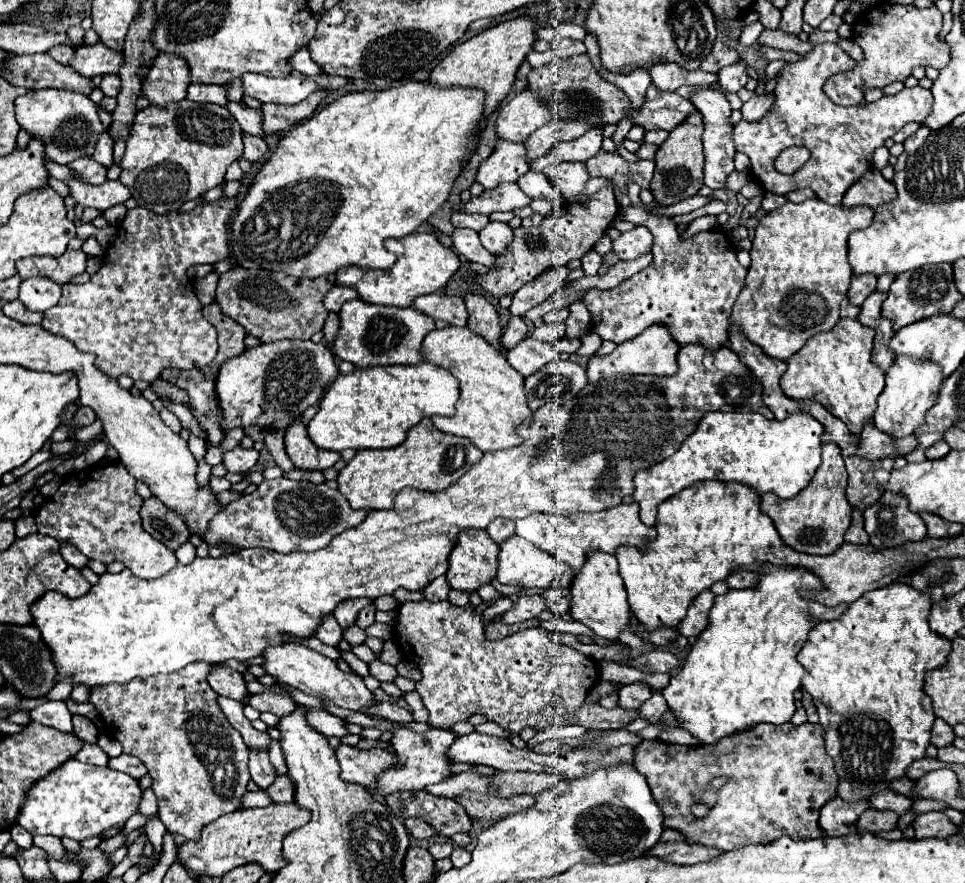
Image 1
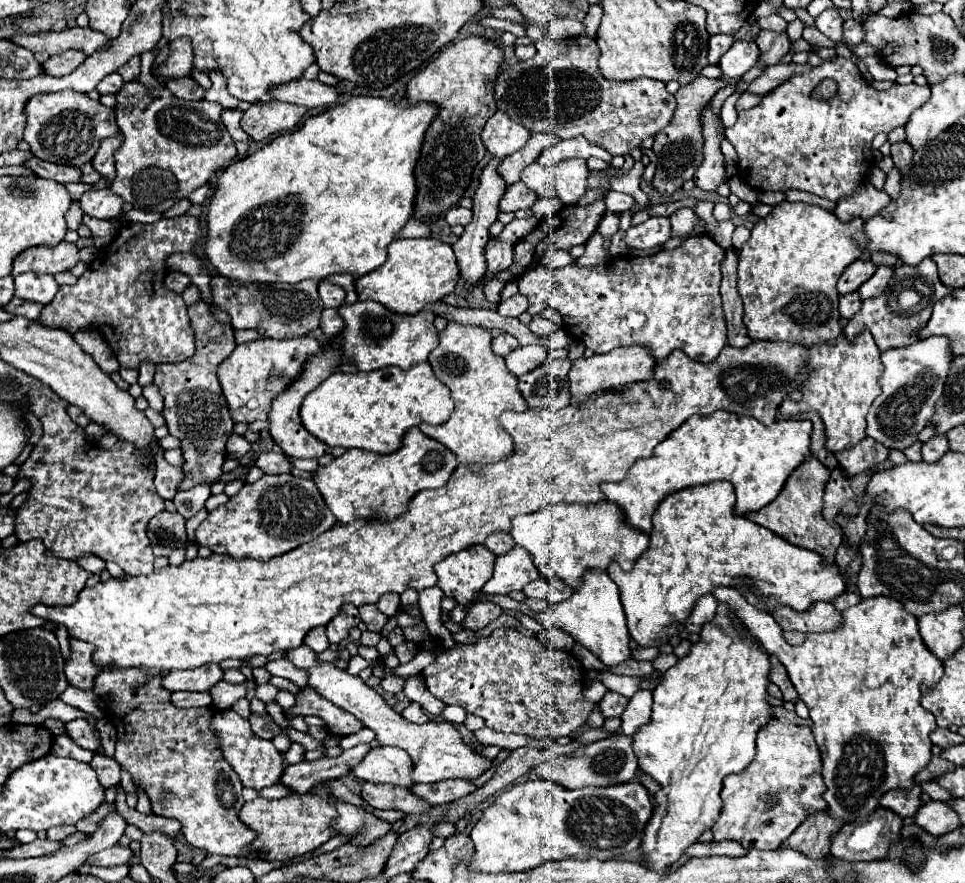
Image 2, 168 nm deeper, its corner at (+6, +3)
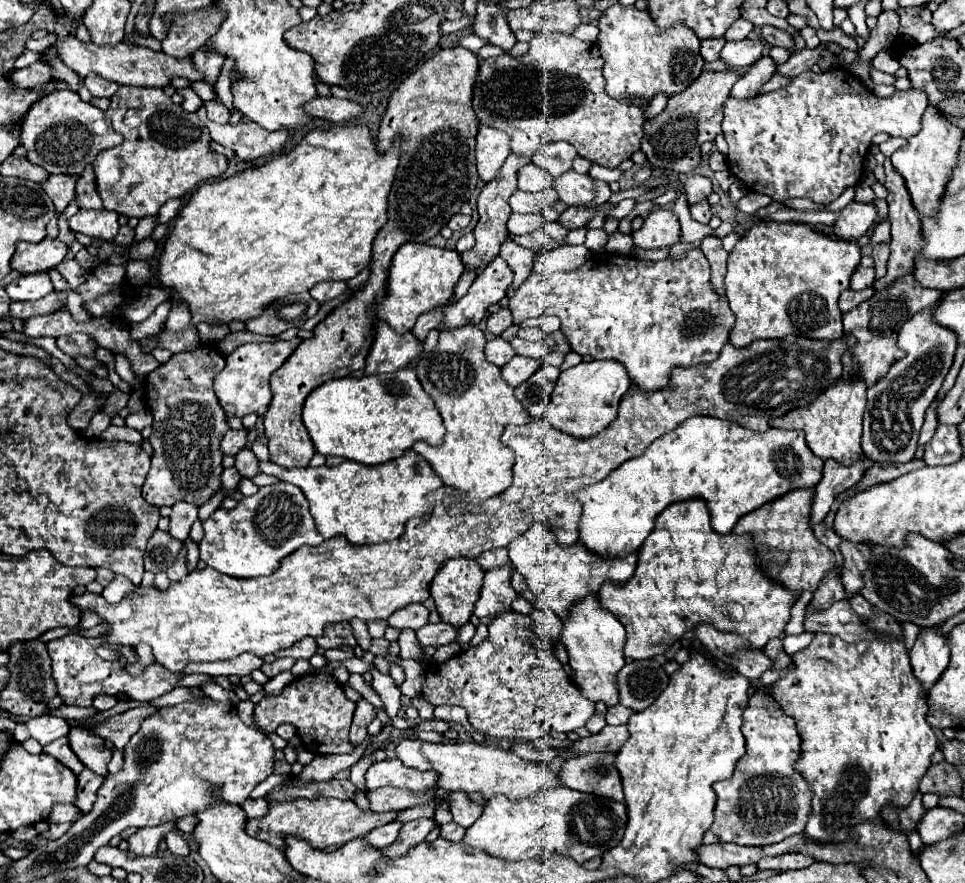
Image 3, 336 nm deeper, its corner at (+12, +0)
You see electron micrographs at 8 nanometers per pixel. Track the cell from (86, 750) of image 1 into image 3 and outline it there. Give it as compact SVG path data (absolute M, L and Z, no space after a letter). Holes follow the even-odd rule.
M67 736L57 738L55 742L51 742L49 746L43 748L43 752L49 754L49 756L53 756L53 758L57 758L57 760L59 760L61 764L65 764L73 774L79 774L79 772L83 770L83 764L77 760L75 752L69 748L69 740L67 740Z

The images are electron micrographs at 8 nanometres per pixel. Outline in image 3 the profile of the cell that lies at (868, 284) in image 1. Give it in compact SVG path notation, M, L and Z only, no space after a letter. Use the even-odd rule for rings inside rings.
M863 256L859 268L855 270L855 274L851 276L851 288L853 290L863 290L873 286L875 280L875 268L873 268L873 258L871 256Z

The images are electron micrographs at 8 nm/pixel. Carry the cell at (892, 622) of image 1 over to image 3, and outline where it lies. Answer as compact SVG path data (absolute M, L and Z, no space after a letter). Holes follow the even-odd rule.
M873 608L875 616L865 618L865 624L873 630L889 634L891 640L861 640L857 644L845 644L837 636L821 636L801 652L793 656L795 670L771 686L773 698L781 702L781 708L795 720L801 736L801 756L795 768L805 776L811 786L811 814L805 826L805 840L813 844L849 842L851 830L869 820L881 818L881 810L891 804L893 808L905 808L917 794L919 782L931 766L931 754L939 748L939 740L933 728L927 724L927 702L923 700L921 686L913 676L909 654L903 642L899 622Z

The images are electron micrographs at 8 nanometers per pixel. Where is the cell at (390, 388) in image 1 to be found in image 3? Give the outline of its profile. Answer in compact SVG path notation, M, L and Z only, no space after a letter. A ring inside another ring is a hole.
M411 368L379 376L347 376L321 384L305 400L303 424L319 454L341 456L363 466L379 466L399 458L415 442L441 446L445 436L439 412Z

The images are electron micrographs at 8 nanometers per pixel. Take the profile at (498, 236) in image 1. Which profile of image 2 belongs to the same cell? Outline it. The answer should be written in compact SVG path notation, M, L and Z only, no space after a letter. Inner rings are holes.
M489 237L485 245L485 257L487 257L487 273L483 281L495 277L495 273L501 269L509 269L509 265L513 263L513 245L497 237Z

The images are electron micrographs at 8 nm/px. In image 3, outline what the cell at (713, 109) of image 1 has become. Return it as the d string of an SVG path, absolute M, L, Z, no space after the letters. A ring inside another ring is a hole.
M693 176L693 180L687 180L683 184L683 190L685 190L687 204L697 204L713 192L711 190L711 180L705 178L705 176Z

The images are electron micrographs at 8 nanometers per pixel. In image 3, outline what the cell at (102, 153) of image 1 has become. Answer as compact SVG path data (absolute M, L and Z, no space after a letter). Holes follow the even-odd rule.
M51 174L49 180L45 180L41 186L45 188L47 196L55 204L55 212L63 212L73 200L75 200L75 184L79 176L69 174Z

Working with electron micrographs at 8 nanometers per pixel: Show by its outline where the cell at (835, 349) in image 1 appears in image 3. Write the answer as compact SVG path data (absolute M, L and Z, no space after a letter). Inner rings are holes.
M839 380L829 390L825 390L815 402L805 408L791 410L781 418L773 418L769 424L787 430L803 430L807 446L811 452L823 460L833 458L839 464L853 464L861 458L861 422L867 402L867 386L859 380Z

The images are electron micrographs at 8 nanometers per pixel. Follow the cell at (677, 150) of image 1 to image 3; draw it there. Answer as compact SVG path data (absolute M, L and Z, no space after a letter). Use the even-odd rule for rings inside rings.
M703 70L701 76L679 96L671 96L665 110L643 124L641 152L655 168L669 168L675 172L693 172L701 162L701 144L715 140L721 132L723 104L729 98L731 86L737 82L739 72L713 72Z

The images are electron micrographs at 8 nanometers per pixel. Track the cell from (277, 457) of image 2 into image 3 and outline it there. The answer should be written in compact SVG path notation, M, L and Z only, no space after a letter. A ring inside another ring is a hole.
M243 448L241 452L237 452L237 456L235 456L235 468L241 472L241 476L253 478L259 472L255 454L249 448Z

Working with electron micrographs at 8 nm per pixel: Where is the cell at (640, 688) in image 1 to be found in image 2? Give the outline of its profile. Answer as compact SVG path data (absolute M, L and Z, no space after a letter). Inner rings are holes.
M609 691L609 693L601 699L599 709L601 709L601 713L603 713L605 717L619 717L619 715L625 711L627 705L629 705L629 697L623 697L623 695L619 695L619 693Z

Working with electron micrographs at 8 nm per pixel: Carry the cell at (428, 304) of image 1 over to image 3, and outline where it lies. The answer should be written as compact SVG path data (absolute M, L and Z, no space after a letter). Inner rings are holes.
M513 338L511 344L513 344L513 348L515 348L517 354L535 358L539 364L545 364L545 358L549 354L549 348L543 342L525 342L521 338Z

